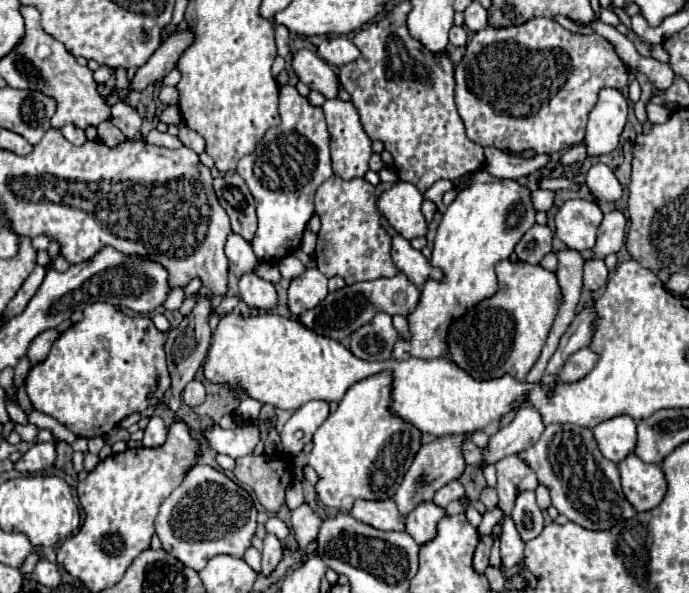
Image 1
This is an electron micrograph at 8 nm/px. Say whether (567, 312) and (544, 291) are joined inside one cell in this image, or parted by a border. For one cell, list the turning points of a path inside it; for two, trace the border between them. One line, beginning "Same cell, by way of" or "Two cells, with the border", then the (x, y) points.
Two cells, with the border (525, 380), (533, 365), (539, 360), (554, 320), (557, 318), (559, 309), (563, 304), (564, 297), (556, 272)

